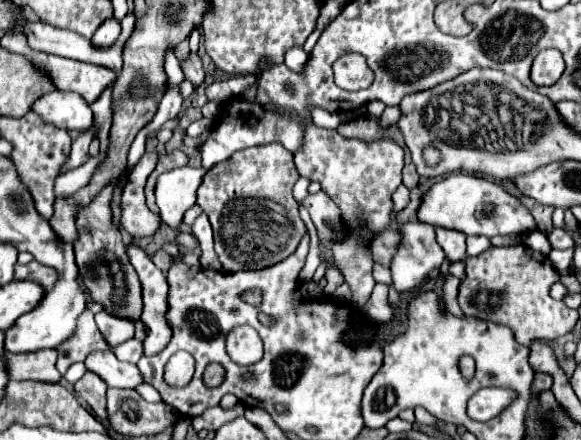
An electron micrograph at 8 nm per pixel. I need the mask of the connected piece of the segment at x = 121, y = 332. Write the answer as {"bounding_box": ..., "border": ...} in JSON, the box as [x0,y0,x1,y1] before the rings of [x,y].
{"bounding_box":[96,312,134,348],"border":[[[106,312],[96,314],[96,324],[98,324],[98,330],[104,334],[104,340],[108,342],[110,348],[116,348],[118,344],[134,336],[134,322],[110,316]]]}

